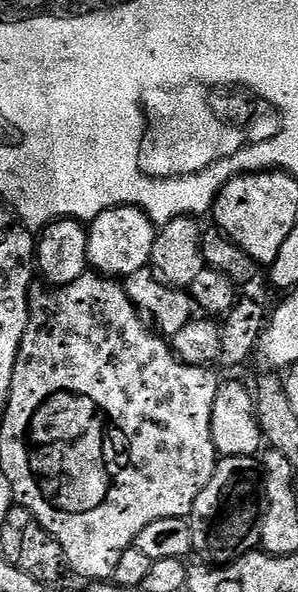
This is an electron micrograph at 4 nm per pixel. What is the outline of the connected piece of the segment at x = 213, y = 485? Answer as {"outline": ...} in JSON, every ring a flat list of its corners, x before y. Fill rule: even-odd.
{"outline":[[227,456,218,458,215,473,211,473,211,481,203,485,199,497,195,497,193,512,188,515,193,551,198,560,209,565,233,563,241,555,247,555,261,541,261,517,263,514,263,475,259,470,256,458,247,456]]}

